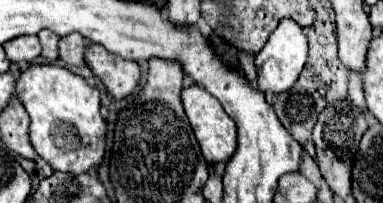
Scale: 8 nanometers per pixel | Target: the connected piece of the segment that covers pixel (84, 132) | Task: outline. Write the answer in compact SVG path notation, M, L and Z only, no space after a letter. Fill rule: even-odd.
M33 63L19 75L17 93L31 117L29 137L41 159L45 159L55 171L79 175L101 165L105 157L107 123L99 113L101 97L97 87L89 87L83 77L65 67Z

